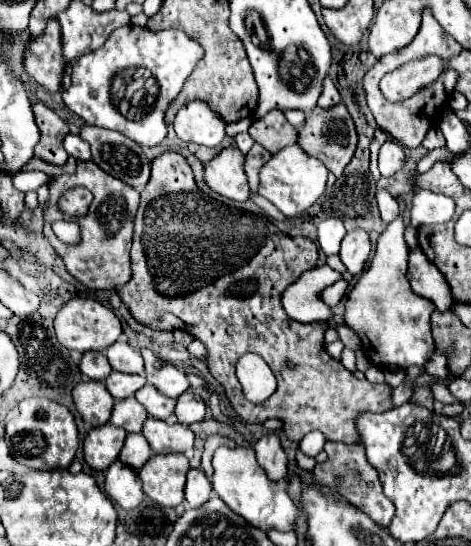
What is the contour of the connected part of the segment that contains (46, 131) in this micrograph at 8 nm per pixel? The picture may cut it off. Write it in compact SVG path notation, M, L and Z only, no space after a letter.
M39 102L33 106L33 112L35 112L37 126L41 130L41 140L35 148L35 156L53 164L65 164L67 152L63 148L63 138L69 134L67 122L61 120L51 108Z

